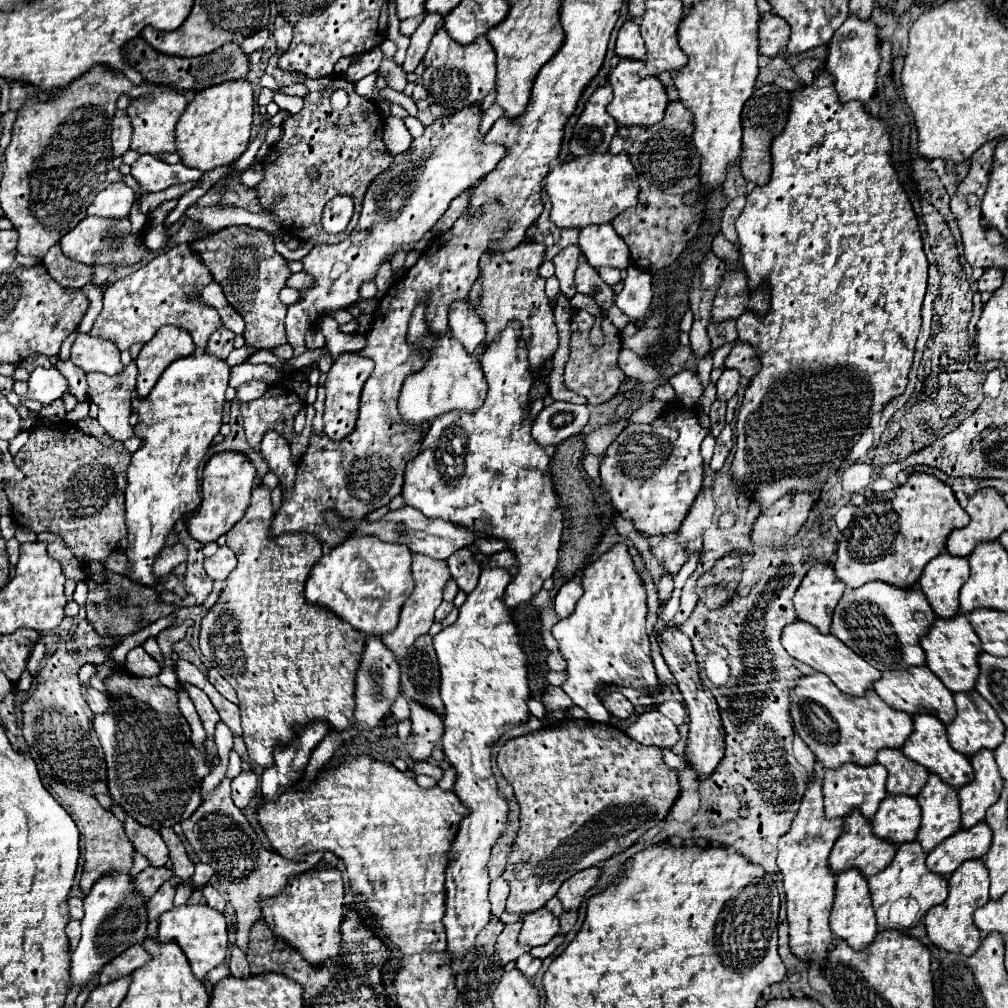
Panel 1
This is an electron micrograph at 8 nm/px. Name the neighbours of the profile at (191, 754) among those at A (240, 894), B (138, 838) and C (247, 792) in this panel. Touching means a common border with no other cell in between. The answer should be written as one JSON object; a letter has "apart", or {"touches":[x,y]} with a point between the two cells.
{"A":{"touches":[192,812]},"B":{"touches":[142,825]},"C":"apart"}

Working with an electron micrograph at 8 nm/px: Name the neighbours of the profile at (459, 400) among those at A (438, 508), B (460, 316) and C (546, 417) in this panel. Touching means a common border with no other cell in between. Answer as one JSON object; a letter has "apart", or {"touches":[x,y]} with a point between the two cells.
{"A":{"touches":[464,409]},"B":{"touches":[461,344]},"C":"apart"}

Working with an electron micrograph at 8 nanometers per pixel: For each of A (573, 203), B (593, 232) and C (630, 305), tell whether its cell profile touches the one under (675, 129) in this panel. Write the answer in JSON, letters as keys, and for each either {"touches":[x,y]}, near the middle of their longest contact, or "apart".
{"A":{"touches":[637,180]},"B":{"touches":[624,242]},"C":{"touches":[641,269]}}

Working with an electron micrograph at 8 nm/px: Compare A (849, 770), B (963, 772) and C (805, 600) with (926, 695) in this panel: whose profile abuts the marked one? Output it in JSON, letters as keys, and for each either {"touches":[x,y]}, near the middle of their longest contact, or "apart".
{"A":"apart","B":{"touches":[930,715]},"C":"apart"}

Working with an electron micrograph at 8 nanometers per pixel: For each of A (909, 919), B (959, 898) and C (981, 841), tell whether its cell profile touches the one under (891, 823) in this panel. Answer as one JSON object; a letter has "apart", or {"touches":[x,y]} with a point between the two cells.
{"A":{"touches":[906,842]},"B":"apart","C":"apart"}

